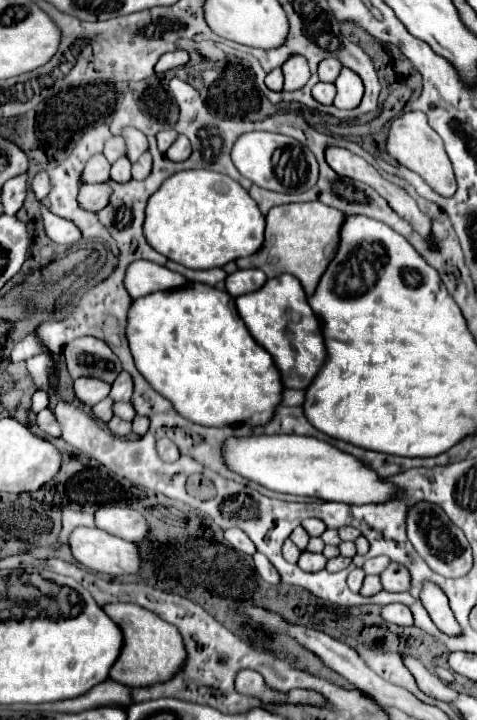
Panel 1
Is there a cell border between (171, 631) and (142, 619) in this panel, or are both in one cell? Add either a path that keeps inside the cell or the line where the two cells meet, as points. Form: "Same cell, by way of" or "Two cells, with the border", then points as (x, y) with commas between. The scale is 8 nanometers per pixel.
Same cell, by way of (157, 627)

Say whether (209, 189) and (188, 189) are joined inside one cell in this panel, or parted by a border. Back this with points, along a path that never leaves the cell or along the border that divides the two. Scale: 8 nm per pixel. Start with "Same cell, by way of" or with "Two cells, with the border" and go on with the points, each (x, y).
Same cell, by way of (197, 187)

